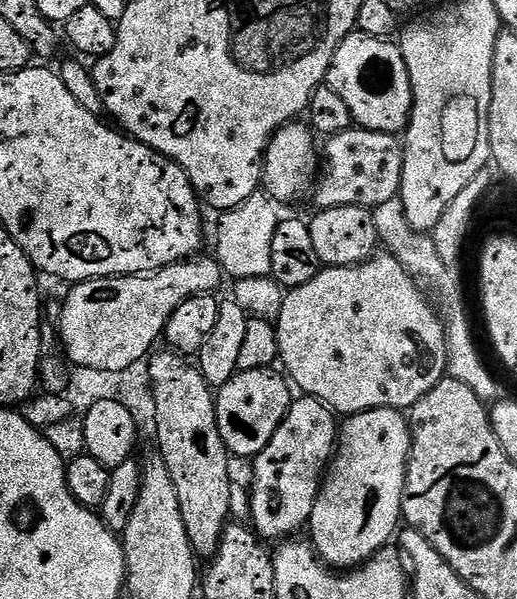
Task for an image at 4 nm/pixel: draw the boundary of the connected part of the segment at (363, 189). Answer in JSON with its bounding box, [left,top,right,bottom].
[313,129,403,209]

